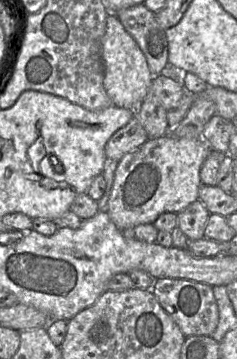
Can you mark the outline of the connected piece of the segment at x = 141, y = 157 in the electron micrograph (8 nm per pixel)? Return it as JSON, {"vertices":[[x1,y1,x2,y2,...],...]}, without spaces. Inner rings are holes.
{"vertices":[[170,134,157,139,148,139,136,150,124,155,118,161,113,185,107,204,107,213,120,231,140,224,153,224,163,213,179,213,199,199,202,186,200,169,211,152,203,139,176,138]]}

